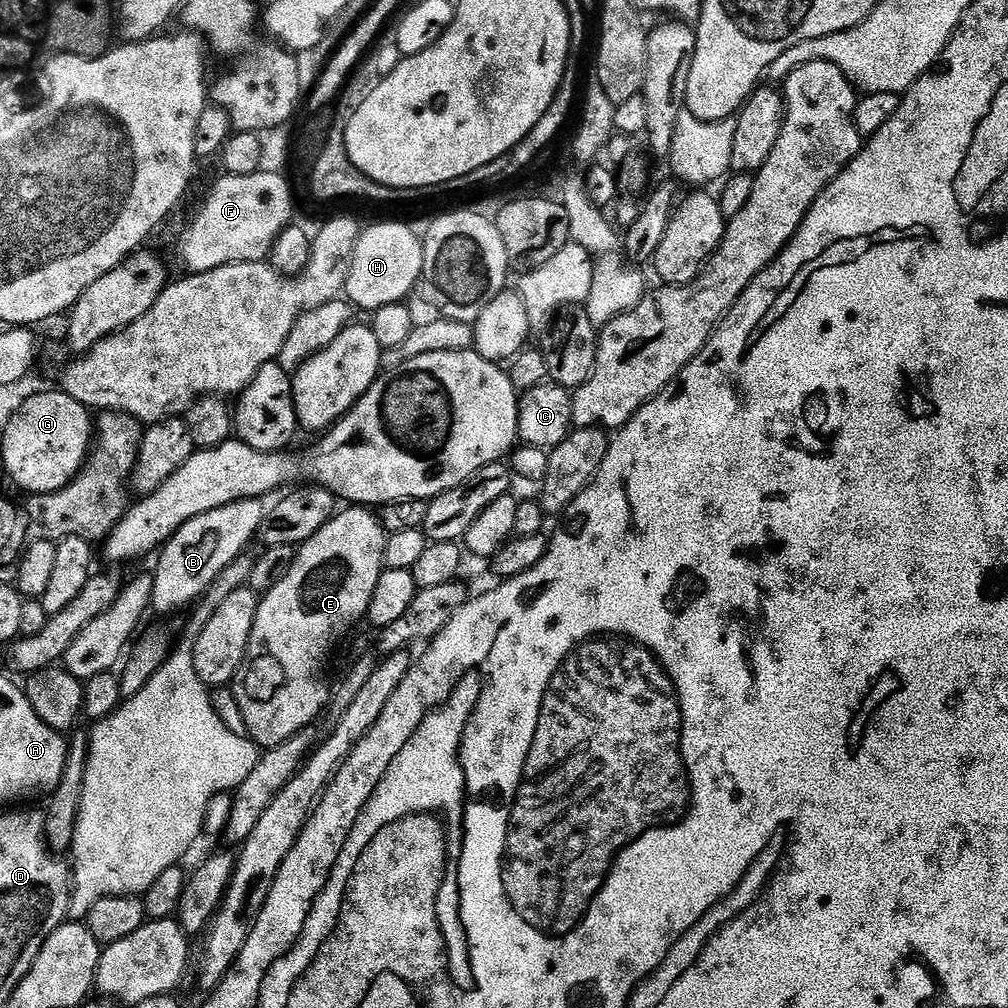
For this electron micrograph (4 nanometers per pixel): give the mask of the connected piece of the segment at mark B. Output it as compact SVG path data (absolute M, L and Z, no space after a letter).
M256 498L239 500L185 522L159 549L160 561L152 576L151 611L176 612L195 605L220 572L246 552L247 544L255 536L257 539L266 515L266 509L260 504L263 503Z

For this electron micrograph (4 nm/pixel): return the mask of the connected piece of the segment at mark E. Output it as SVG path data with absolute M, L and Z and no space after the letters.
M348 506L348 509L337 511L328 523L322 526L322 530L318 530L318 534L311 536L307 542L299 545L296 561L290 566L290 570L286 574L286 578L282 578L282 582L278 582L269 592L263 593L260 605L258 606L258 614L254 618L254 630L250 634L250 642L248 643L248 656L244 659L244 667L242 675L235 681L236 688L236 704L240 707L240 716L244 719L247 735L255 740L261 749L267 750L273 748L275 744L286 742L294 734L301 732L302 729L313 725L316 721L316 715L323 713L330 703L330 684L328 688L328 655L336 648L336 643L355 626L359 620L363 621L368 614L370 606L370 598L374 598L374 586L378 586L378 578L384 573L385 561L384 550L387 546L388 536L386 529L382 523L381 517L376 516L375 511L369 510L364 506Z

